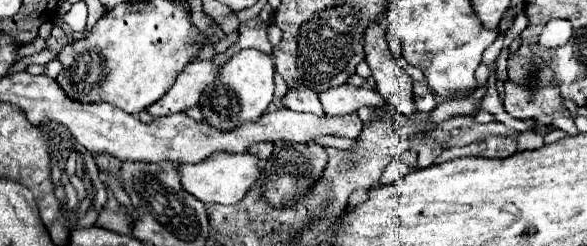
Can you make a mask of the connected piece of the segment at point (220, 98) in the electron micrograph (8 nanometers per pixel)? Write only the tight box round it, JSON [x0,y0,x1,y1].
[201,50,273,130]

